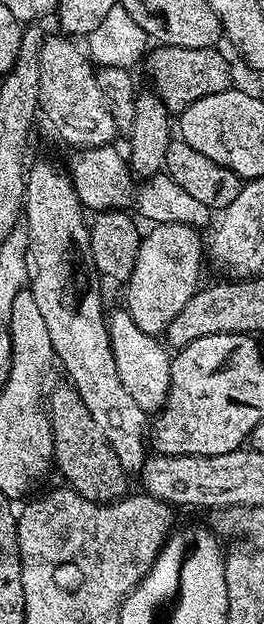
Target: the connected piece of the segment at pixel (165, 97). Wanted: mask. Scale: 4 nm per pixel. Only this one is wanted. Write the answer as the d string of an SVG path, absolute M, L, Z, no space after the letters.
M166 44L158 47L151 54L151 74L155 77L154 93L158 94L163 106L172 115L182 115L188 106L192 106L197 100L205 96L220 94L226 90L232 89L231 66L227 63L227 58L223 54L218 54L218 49L206 46L205 48L185 48L184 46L169 46Z

